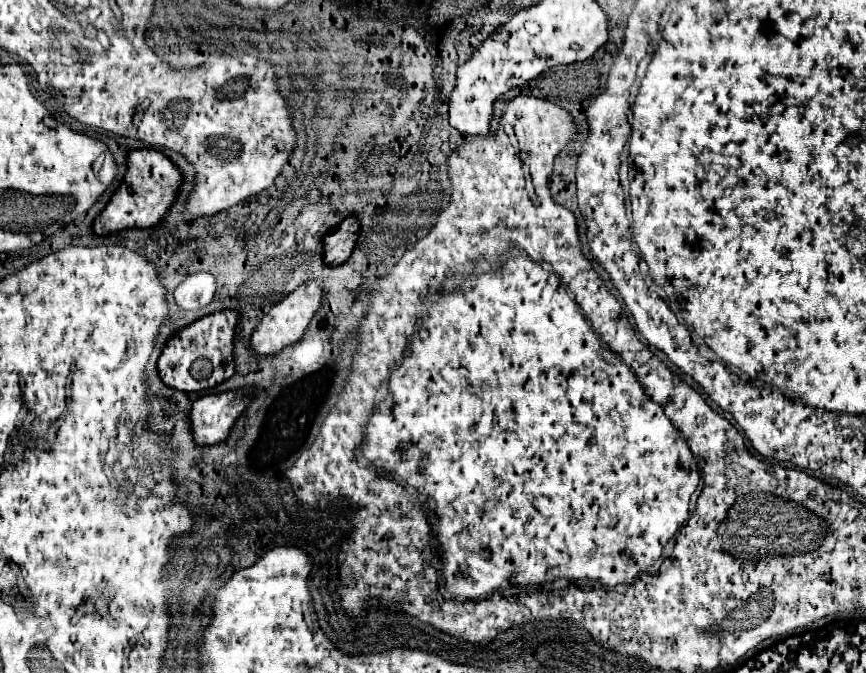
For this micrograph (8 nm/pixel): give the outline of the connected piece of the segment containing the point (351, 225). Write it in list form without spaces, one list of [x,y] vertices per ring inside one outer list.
[[[355,217],[343,219],[333,231],[323,237],[323,261],[325,265],[339,265],[343,263],[357,241],[359,235],[359,221]]]

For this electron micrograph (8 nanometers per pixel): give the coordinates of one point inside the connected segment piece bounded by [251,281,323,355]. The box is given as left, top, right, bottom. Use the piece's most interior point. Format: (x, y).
(285, 323)

